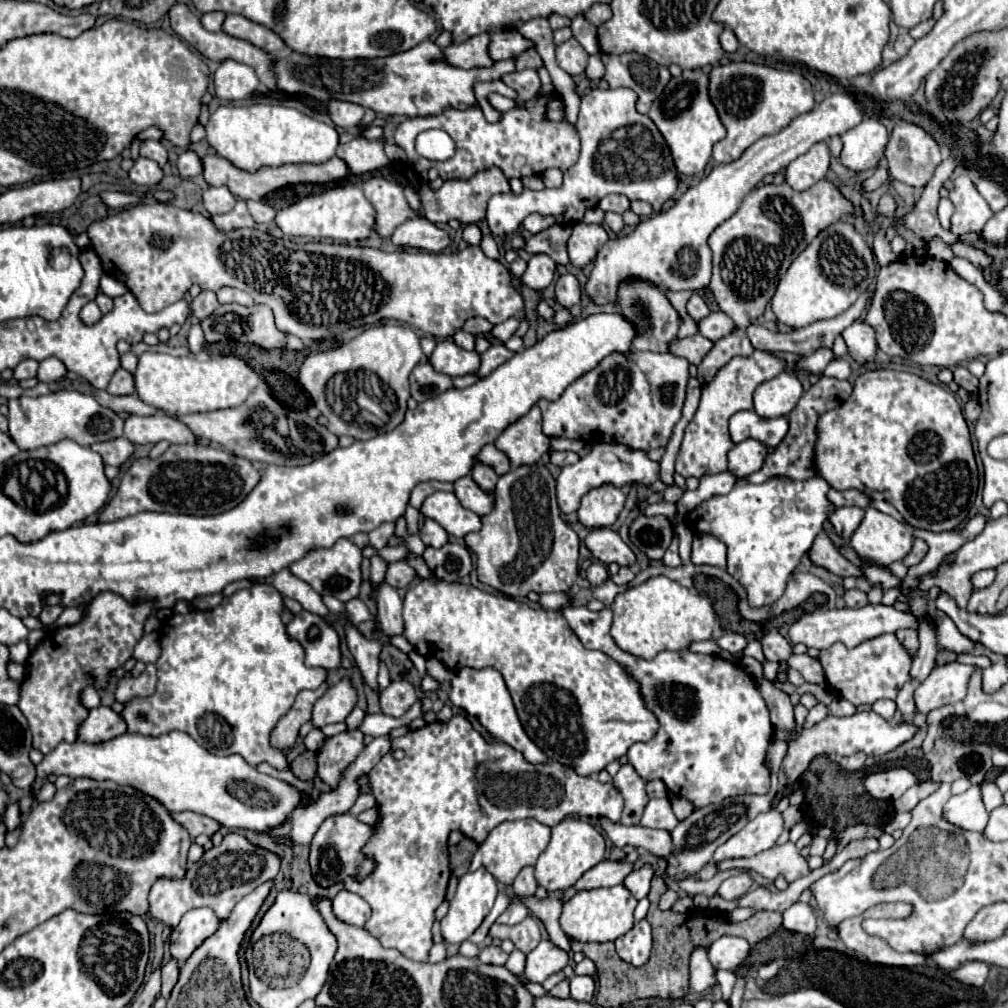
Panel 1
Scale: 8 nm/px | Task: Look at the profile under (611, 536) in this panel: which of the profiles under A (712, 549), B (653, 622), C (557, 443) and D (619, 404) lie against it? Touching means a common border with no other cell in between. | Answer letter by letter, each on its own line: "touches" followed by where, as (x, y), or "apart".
A: apart
B: apart
C: apart
D: apart

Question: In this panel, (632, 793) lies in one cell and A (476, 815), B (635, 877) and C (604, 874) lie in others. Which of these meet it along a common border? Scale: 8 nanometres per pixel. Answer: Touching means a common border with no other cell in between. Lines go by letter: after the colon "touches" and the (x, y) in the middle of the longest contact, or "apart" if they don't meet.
A: touches (622, 797)
B: apart
C: apart

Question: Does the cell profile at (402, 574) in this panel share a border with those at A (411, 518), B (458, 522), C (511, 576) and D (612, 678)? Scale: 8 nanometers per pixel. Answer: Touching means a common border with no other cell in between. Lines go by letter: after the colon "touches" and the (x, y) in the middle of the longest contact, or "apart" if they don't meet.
A: apart
B: apart
C: apart
D: touches (411, 566)

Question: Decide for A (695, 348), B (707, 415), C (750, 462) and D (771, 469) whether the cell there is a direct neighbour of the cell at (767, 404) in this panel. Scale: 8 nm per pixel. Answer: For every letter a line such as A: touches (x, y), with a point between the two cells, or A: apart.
A: apart
B: touches (763, 382)
C: apart
D: touches (795, 405)

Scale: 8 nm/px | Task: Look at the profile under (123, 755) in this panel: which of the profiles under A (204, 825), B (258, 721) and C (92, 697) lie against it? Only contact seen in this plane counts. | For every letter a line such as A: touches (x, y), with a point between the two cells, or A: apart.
A: touches (200, 814)
B: touches (195, 742)
C: apart

